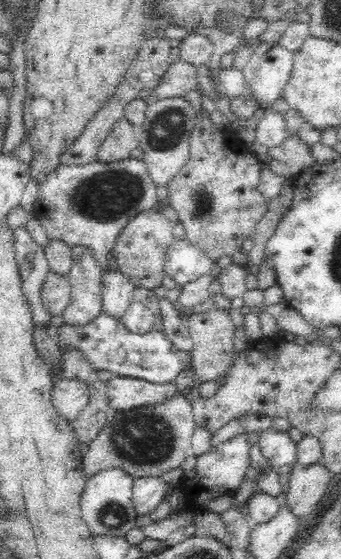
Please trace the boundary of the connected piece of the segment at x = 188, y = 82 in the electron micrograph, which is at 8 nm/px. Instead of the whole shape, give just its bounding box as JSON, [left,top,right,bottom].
[154,61,197,98]

